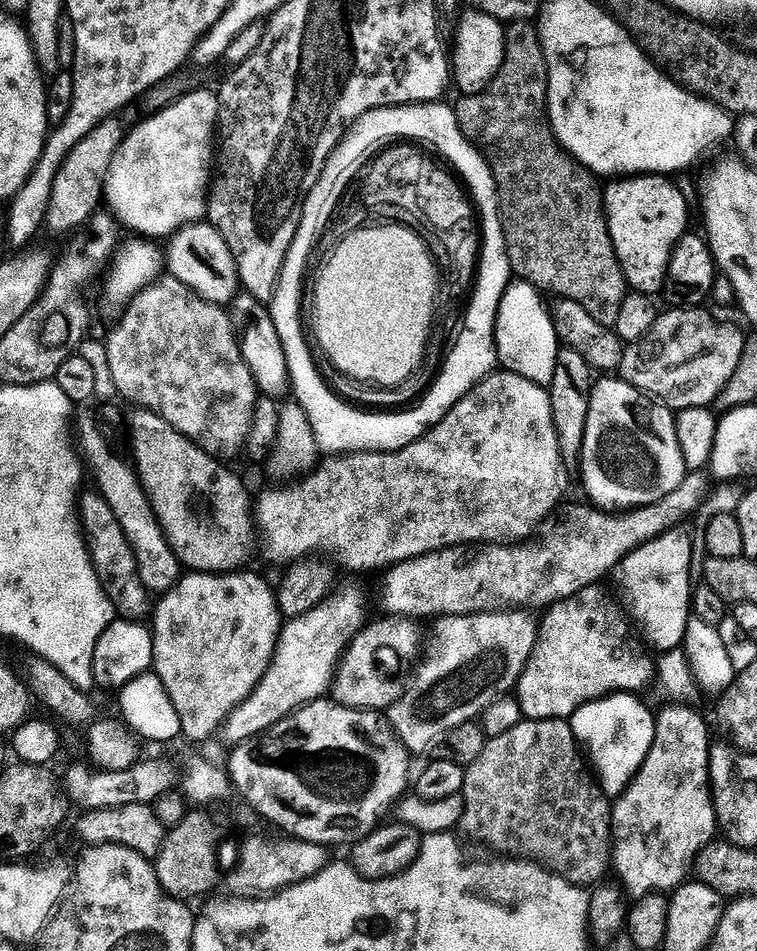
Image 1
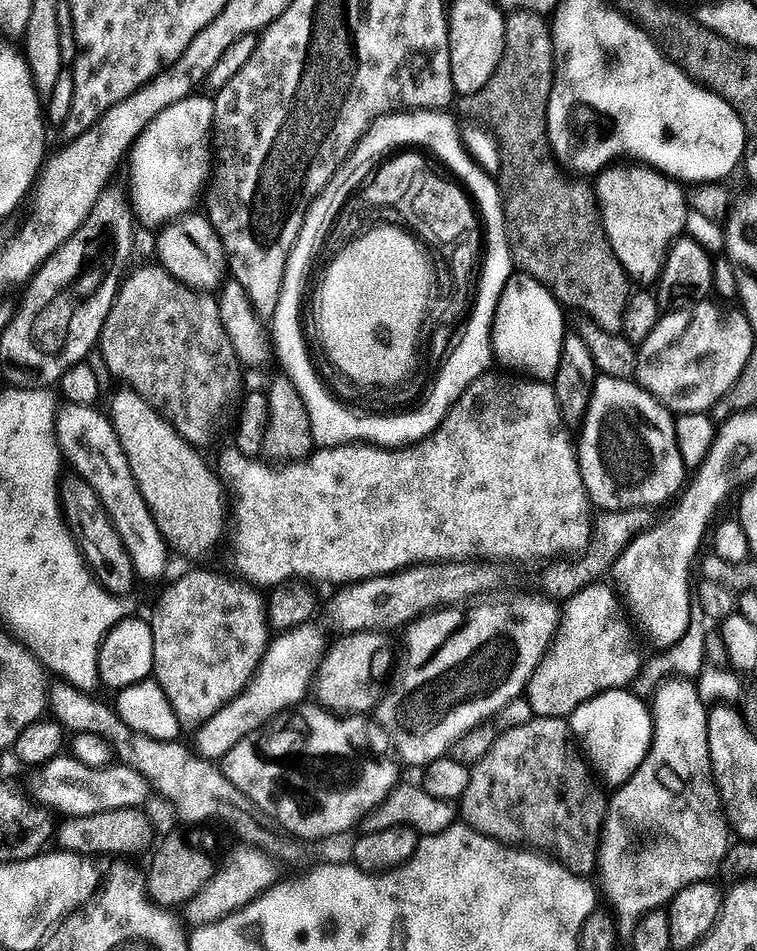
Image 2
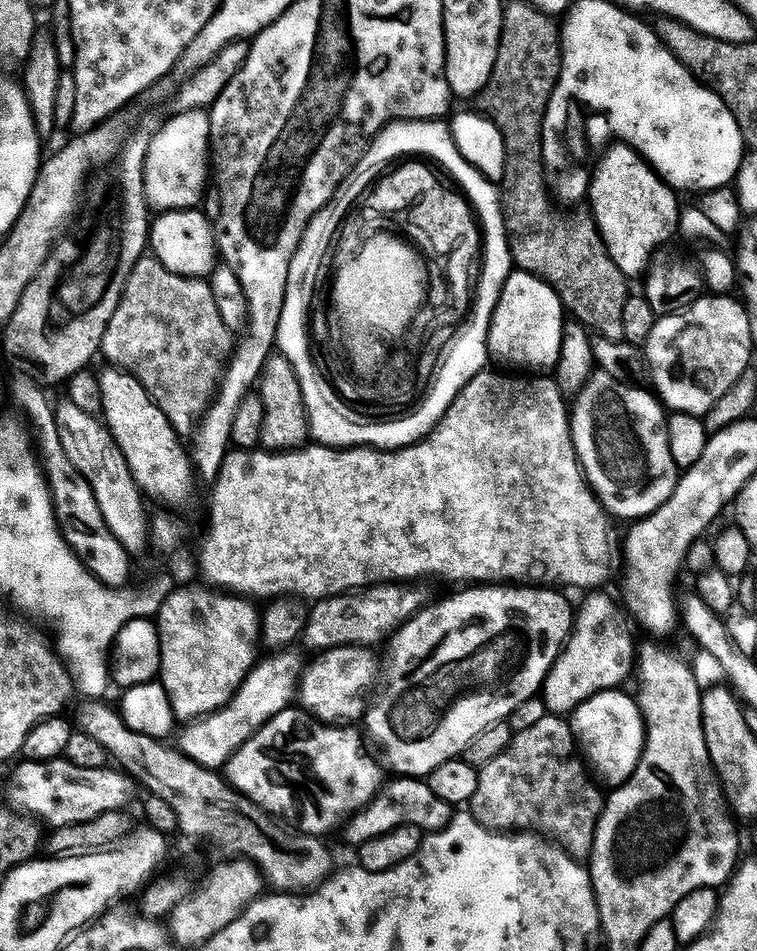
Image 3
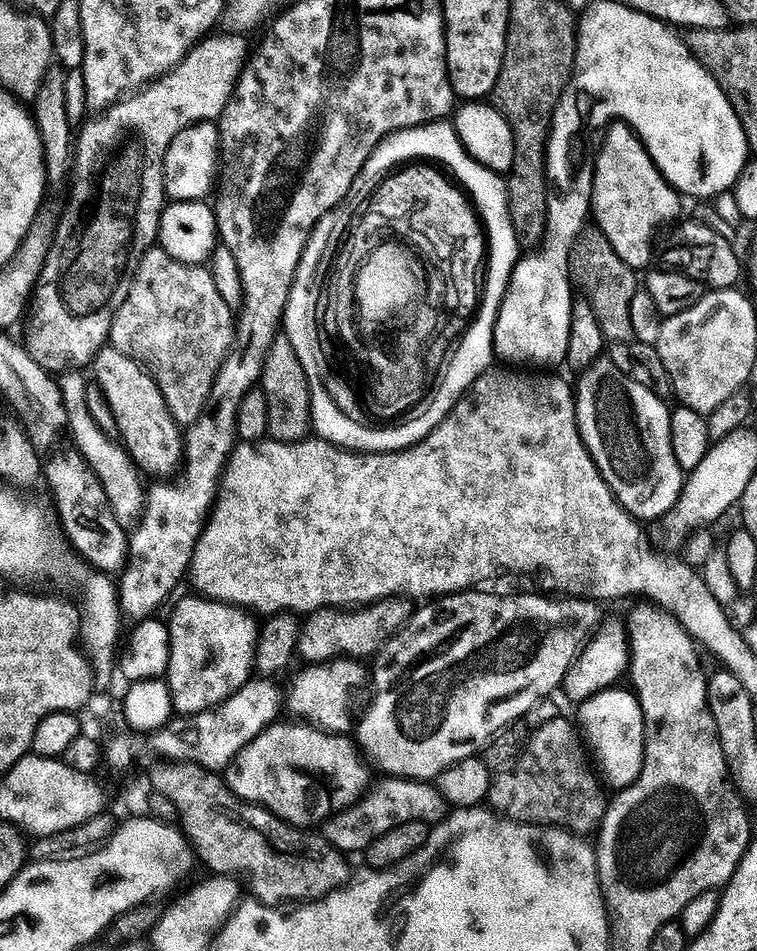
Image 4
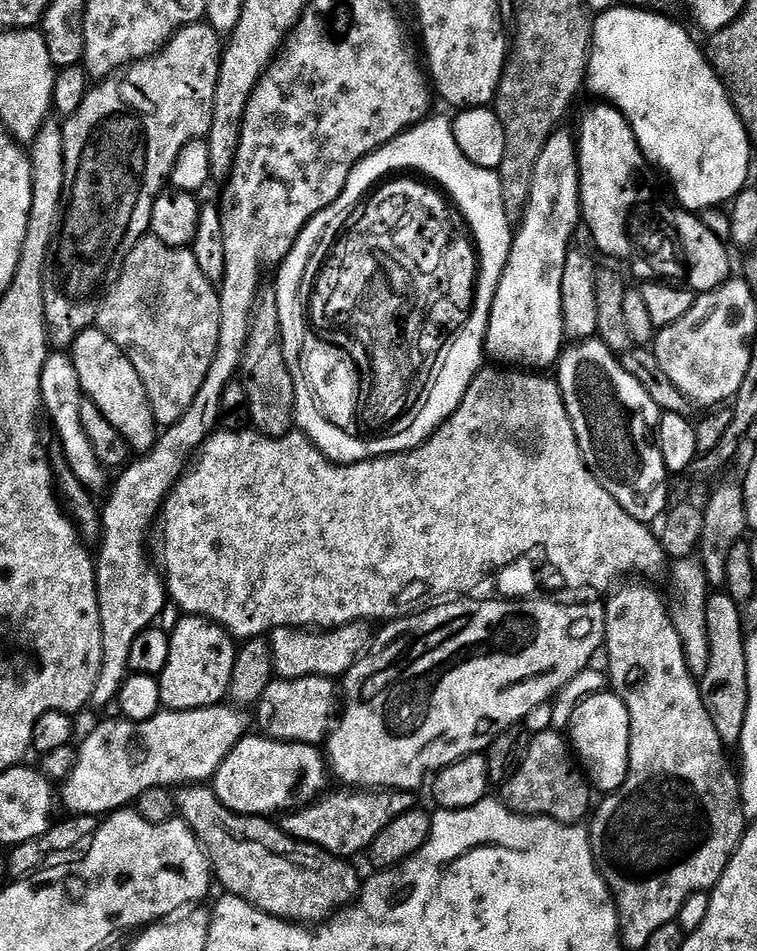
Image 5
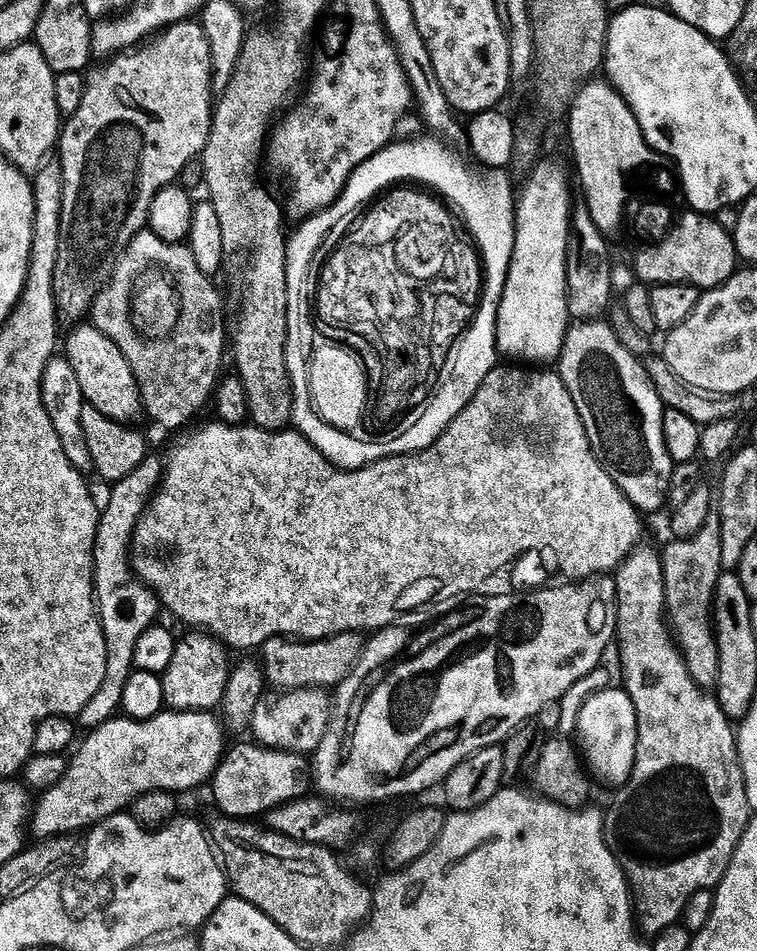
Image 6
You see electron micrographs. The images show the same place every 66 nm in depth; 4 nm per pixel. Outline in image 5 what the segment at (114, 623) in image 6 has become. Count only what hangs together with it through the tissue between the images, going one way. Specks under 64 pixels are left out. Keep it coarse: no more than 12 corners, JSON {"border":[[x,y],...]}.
{"border":[[221,339],[198,398],[129,463],[102,508],[104,662],[91,703],[170,597],[144,553],[152,519],[222,424],[246,344]]}

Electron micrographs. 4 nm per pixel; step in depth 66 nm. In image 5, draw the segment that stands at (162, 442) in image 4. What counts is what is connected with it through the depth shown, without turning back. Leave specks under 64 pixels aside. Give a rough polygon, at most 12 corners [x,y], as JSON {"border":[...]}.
{"border":[[88,326],[70,355],[83,395],[137,453],[158,417],[124,349]]}

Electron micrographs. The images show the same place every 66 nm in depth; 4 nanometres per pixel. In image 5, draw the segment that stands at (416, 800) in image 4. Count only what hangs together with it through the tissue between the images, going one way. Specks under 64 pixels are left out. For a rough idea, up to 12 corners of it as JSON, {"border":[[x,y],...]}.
{"border":[[408,790],[325,795],[286,835],[353,858],[417,807]]}

